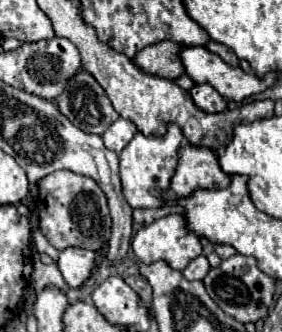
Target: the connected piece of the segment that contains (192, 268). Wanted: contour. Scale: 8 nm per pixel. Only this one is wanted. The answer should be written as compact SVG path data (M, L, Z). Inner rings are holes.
M199 255L197 259L193 259L181 273L185 275L185 279L203 279L209 271L209 263L203 255Z

